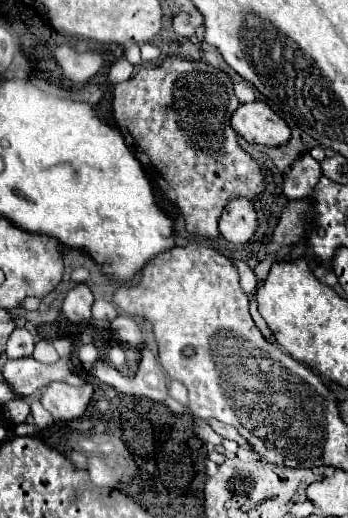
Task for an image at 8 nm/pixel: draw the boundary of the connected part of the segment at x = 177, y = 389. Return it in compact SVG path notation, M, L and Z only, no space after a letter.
M169 381L169 397L173 397L175 401L179 401L181 405L189 405L187 403L187 389L185 389L185 385L183 383L179 383L179 381Z

